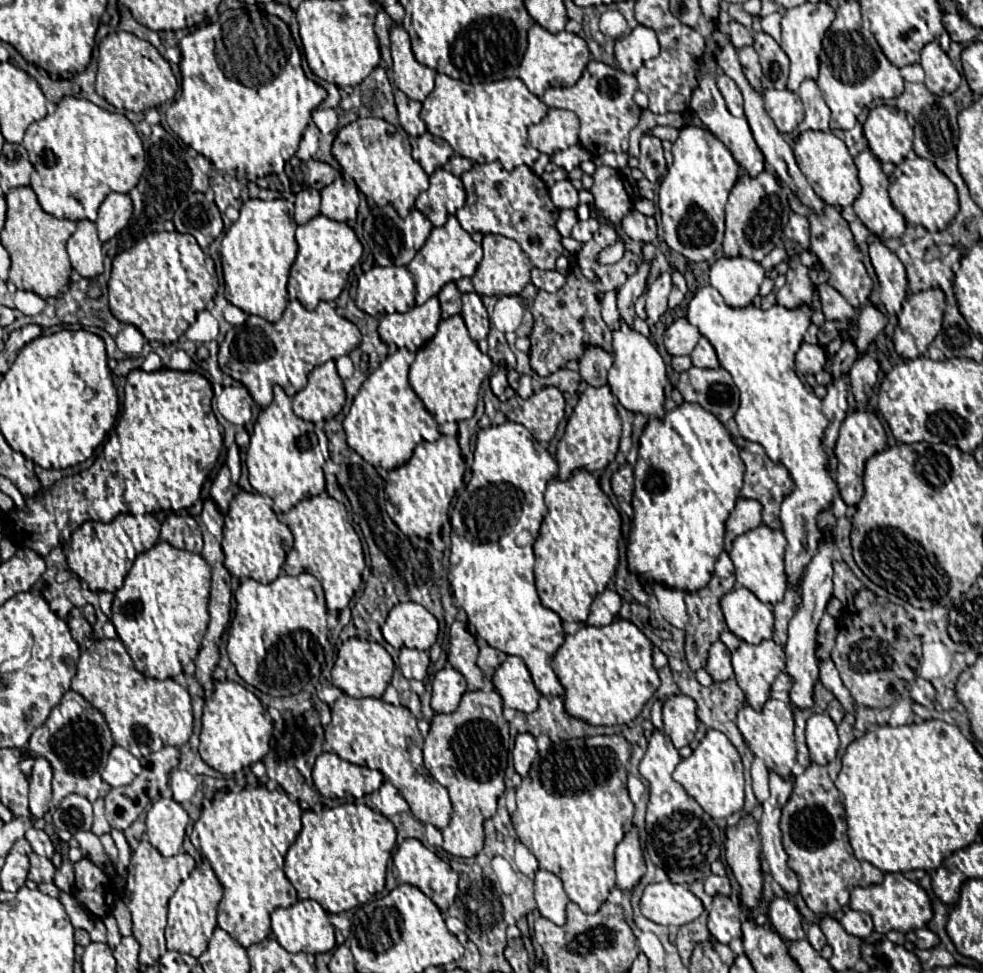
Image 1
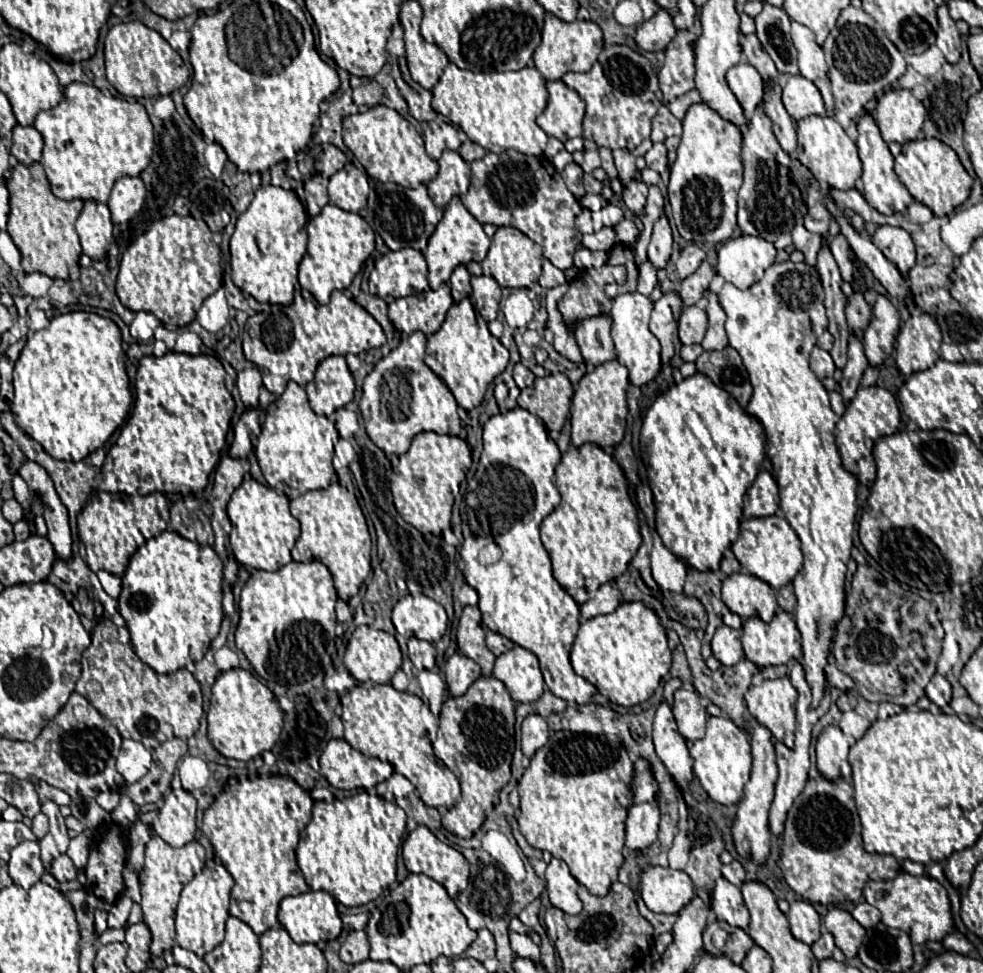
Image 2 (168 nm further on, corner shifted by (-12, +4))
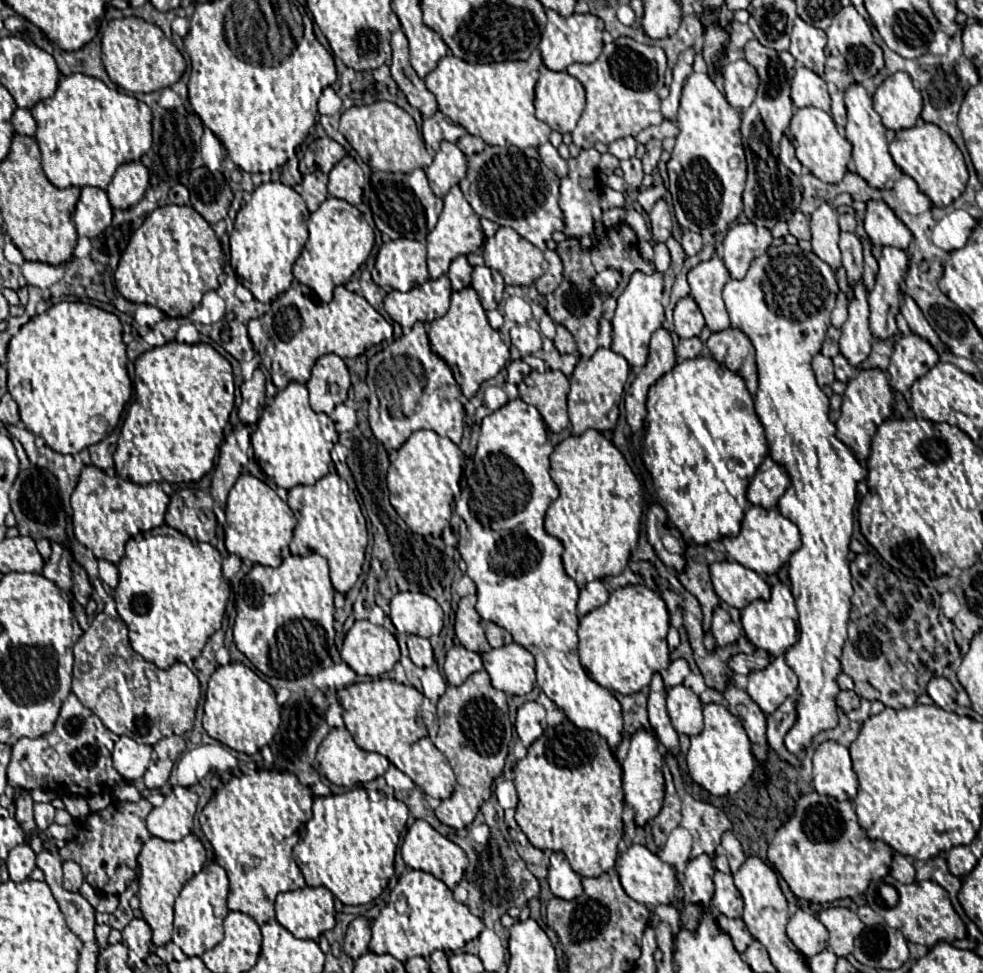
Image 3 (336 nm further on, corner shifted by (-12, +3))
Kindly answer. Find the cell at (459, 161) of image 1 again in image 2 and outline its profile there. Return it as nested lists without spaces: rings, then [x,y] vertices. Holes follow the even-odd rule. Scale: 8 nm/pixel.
[[[464,141],[464,143],[460,145],[458,153],[460,153],[460,157],[464,157],[466,163],[472,163],[472,161],[484,157],[484,155],[486,155],[486,149],[480,147],[480,145],[476,145],[476,143],[472,143],[472,141]]]

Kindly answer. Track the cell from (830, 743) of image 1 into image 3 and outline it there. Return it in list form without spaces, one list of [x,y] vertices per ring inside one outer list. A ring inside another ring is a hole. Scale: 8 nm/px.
[[[836,740],[822,742],[814,752],[814,788],[820,794],[854,800],[858,790],[858,776],[852,768],[848,748]]]

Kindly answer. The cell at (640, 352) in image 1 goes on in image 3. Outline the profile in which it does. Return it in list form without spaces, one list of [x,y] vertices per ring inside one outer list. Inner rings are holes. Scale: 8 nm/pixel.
[[[634,272],[626,290],[618,296],[618,308],[612,318],[612,350],[620,356],[624,356],[632,370],[640,370],[644,362],[648,362],[648,342],[656,328],[664,322],[664,306],[662,306],[662,288],[664,280],[662,274],[654,272],[652,276],[646,276],[642,272]]]

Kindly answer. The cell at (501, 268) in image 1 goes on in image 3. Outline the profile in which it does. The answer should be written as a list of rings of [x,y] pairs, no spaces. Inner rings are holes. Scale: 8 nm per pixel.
[[[498,228],[498,232],[492,238],[486,240],[482,256],[484,256],[486,266],[492,268],[492,270],[498,270],[502,274],[504,282],[510,284],[510,286],[530,286],[530,284],[534,284],[544,274],[544,270],[548,266],[542,252],[512,228]]]

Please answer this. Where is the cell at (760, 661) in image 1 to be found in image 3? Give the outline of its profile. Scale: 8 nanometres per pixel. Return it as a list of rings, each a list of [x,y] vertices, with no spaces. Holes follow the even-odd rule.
[[[782,582],[772,586],[772,596],[768,602],[754,600],[742,610],[742,628],[746,638],[758,648],[768,652],[770,656],[784,656],[784,650],[792,648],[798,642],[798,630],[796,630],[796,606],[794,598],[790,594],[790,588]]]

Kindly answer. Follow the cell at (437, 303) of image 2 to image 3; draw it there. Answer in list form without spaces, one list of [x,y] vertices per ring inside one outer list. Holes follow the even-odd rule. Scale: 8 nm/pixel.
[[[440,276],[410,292],[388,292],[384,298],[384,310],[402,328],[412,328],[416,322],[434,322],[436,318],[442,318],[450,306],[450,296],[450,280],[448,276]]]

